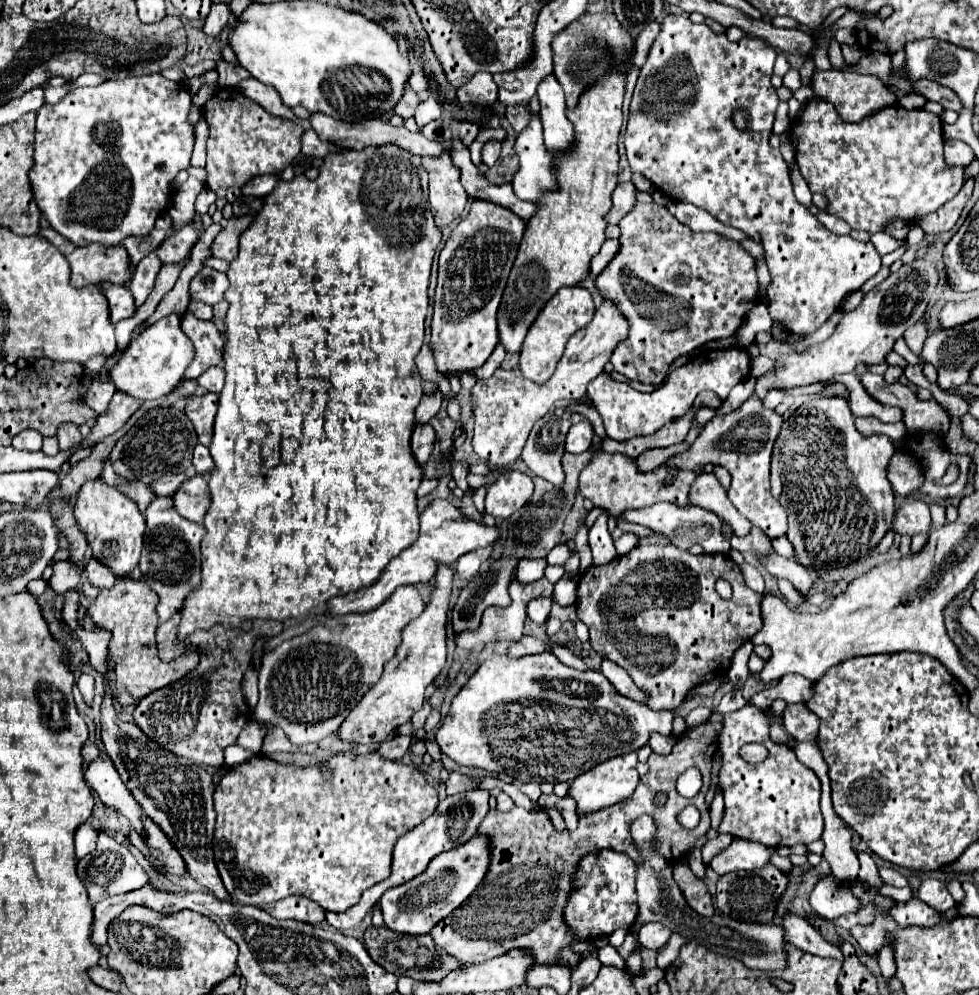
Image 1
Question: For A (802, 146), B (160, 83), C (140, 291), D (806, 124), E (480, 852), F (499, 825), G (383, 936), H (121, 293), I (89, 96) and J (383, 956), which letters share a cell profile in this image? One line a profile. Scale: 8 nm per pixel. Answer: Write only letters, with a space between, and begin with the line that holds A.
A D
B I
C
E
F
G J
H

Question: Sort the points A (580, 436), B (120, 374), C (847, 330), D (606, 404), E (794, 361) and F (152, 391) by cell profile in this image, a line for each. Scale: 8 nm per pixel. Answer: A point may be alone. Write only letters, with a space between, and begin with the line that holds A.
A
B F
C E
D

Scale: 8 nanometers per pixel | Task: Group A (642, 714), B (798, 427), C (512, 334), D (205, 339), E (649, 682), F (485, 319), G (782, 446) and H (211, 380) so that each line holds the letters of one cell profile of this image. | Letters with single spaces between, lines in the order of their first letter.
A
B G
C
D
E
F
H

